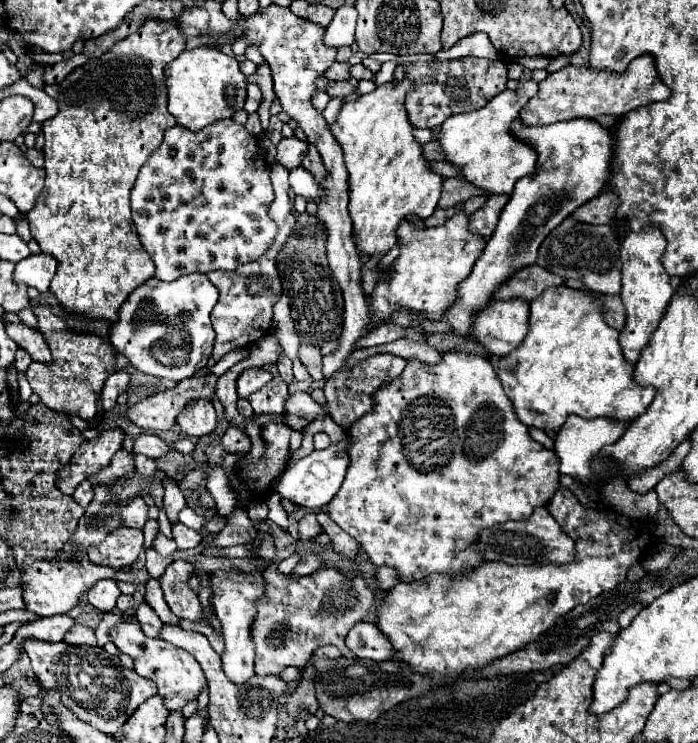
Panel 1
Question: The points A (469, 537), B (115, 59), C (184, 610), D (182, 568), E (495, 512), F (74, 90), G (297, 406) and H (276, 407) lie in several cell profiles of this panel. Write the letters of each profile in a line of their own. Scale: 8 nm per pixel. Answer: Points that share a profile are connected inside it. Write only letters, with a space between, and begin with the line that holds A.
A E
B F
C D
G
H

